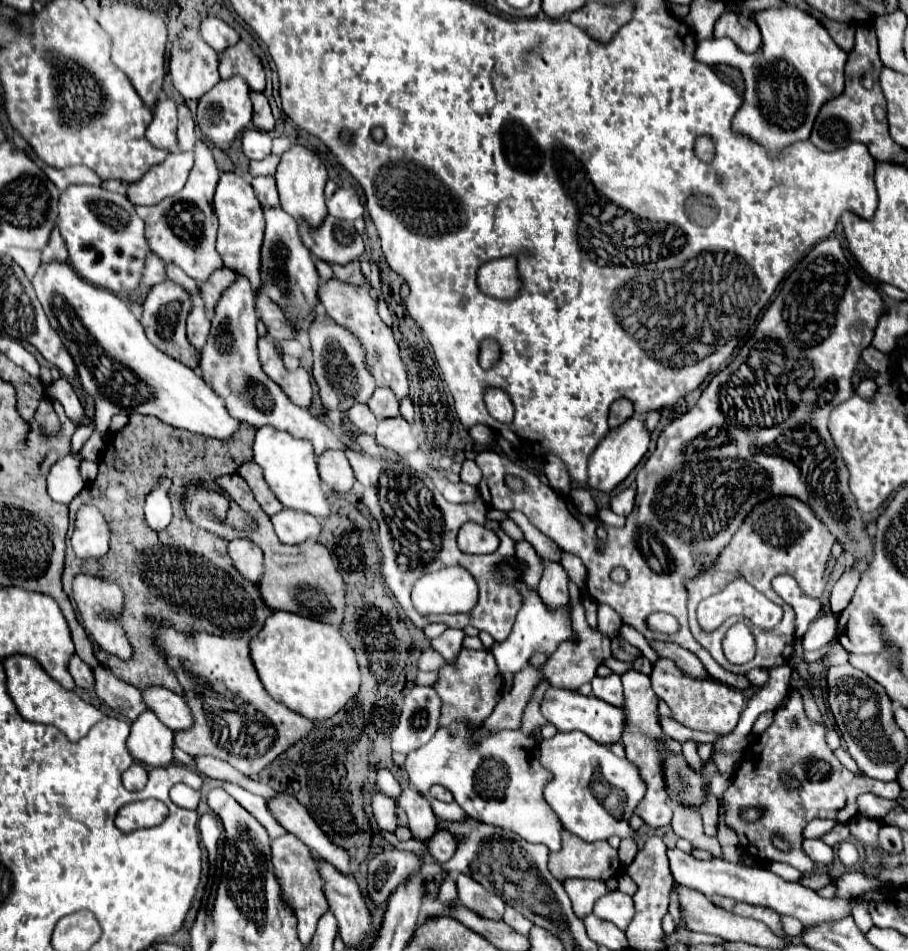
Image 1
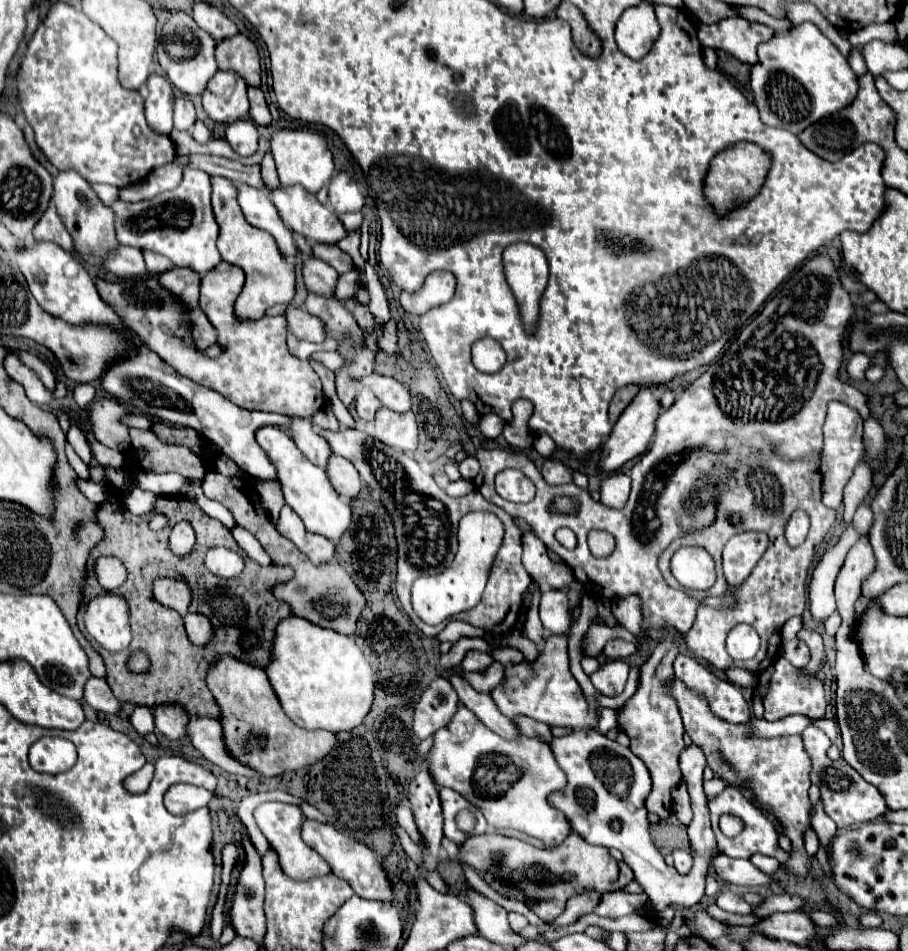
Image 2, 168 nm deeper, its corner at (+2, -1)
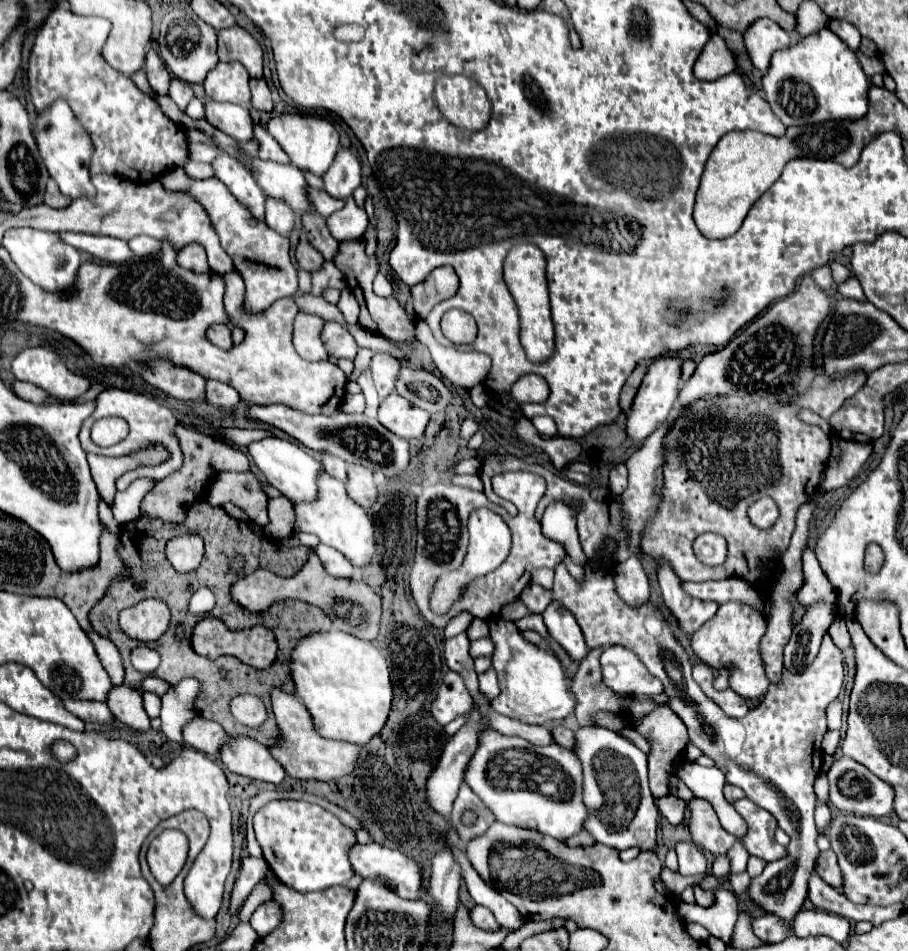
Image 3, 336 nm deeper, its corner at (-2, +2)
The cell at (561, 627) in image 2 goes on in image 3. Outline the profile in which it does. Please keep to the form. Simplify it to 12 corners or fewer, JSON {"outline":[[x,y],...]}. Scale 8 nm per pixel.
{"outline":[[551,602],[543,620],[573,660],[587,654],[575,616]]}

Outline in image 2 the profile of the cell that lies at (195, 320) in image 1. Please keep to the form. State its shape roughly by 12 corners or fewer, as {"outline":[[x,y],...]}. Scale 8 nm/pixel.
{"outline":[[195,311],[193,339],[203,351],[217,343],[217,331],[203,311]]}

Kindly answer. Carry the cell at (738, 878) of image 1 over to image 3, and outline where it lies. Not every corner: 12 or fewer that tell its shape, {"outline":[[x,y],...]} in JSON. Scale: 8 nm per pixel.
{"outline":[[695,844],[675,846],[679,874],[703,874],[705,856]]}

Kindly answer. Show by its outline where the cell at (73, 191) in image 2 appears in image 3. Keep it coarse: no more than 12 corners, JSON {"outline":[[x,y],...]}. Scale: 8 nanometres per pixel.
{"outline":[[65,100],[35,120],[39,154],[71,200],[95,196],[91,140]]}

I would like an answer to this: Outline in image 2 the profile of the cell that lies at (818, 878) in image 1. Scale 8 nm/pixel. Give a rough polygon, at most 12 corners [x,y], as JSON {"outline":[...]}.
{"outline":[[713,859],[717,879],[727,885],[765,885],[783,893],[749,859]]}

